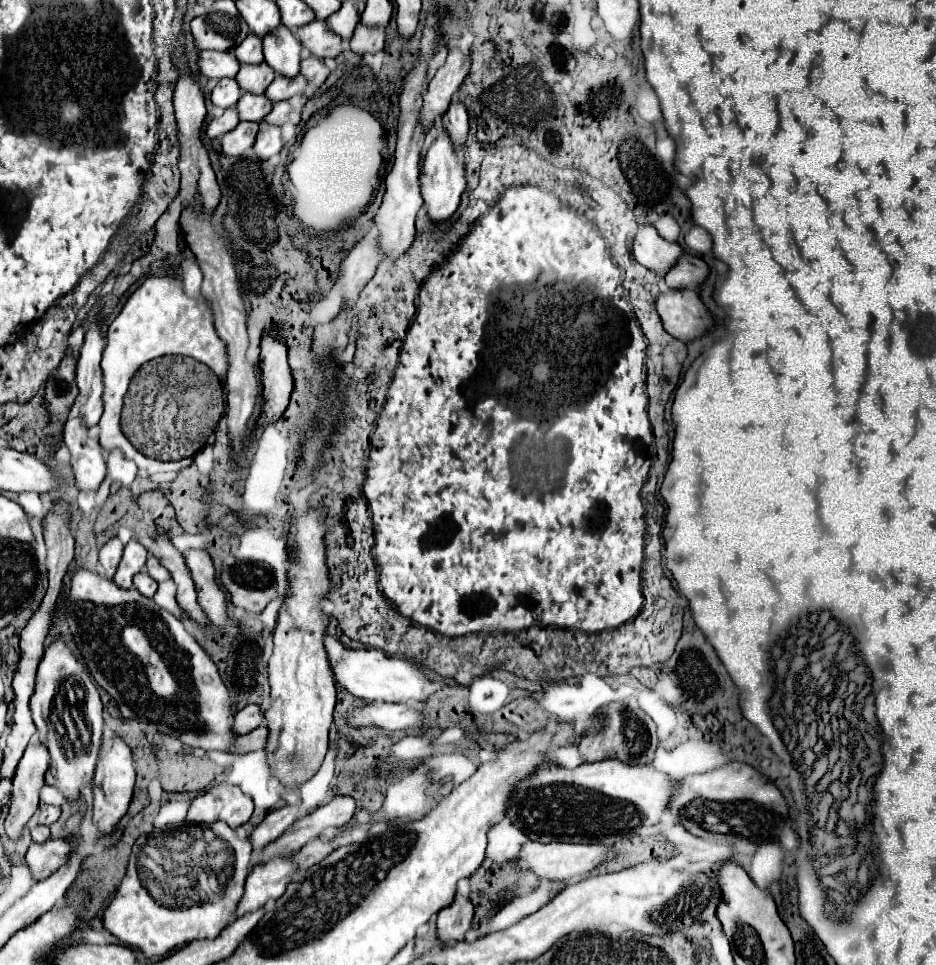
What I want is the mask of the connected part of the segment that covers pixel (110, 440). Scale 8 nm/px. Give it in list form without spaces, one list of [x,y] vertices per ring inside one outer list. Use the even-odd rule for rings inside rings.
[[[150,275],[146,281],[128,297],[126,305],[122,307],[120,315],[110,323],[106,333],[106,349],[102,357],[102,371],[104,371],[104,413],[100,419],[100,445],[106,451],[120,449],[124,457],[132,459],[140,471],[146,475],[154,475],[160,471],[176,471],[182,467],[188,467],[192,459],[162,463],[156,459],[148,459],[140,451],[132,447],[132,443],[124,437],[120,431],[120,411],[122,411],[122,399],[128,391],[128,383],[132,375],[144,365],[146,361],[162,355],[184,355],[192,357],[196,361],[204,361],[218,379],[224,383],[226,371],[228,371],[228,357],[226,357],[226,345],[216,335],[214,321],[212,321],[212,307],[204,299],[192,299],[184,293],[182,279],[172,275]]]

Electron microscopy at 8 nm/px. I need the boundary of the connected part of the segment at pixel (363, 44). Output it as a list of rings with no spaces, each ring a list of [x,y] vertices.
[[[358,23],[352,39],[350,39],[350,49],[358,55],[364,53],[376,53],[384,49],[384,29],[368,29],[366,25]]]

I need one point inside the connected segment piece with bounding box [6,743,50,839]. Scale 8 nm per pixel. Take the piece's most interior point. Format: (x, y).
(29, 778)

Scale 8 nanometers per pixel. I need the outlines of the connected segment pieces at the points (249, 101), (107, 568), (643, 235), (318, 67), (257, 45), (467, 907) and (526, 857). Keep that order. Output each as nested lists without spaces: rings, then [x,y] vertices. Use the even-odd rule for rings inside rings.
[[[244,93],[236,107],[242,121],[262,121],[272,111],[272,101],[266,95]]]
[[[110,539],[102,549],[100,549],[100,565],[104,567],[104,575],[108,579],[114,577],[116,569],[118,569],[118,563],[122,559],[122,551],[124,551],[124,545],[120,543],[120,539]]]
[[[642,225],[634,237],[634,257],[638,263],[664,275],[682,255],[678,243],[670,243],[658,235],[654,225]]]
[[[310,55],[308,59],[302,61],[300,73],[308,79],[308,83],[320,87],[320,85],[326,81],[326,77],[330,75],[330,69],[324,65],[324,61],[320,61],[318,57],[312,57],[312,55]]]
[[[250,33],[238,47],[236,47],[236,59],[240,63],[262,63],[262,39]]]
[[[456,893],[454,901],[438,911],[438,937],[442,943],[462,941],[464,933],[470,929],[474,907],[468,897]]]
[[[528,841],[522,845],[516,863],[526,863],[526,867],[542,877],[542,879],[550,879],[550,881],[578,881],[582,877],[586,877],[594,867],[602,865],[604,861],[614,859],[614,851],[606,851],[598,845],[574,845],[574,843],[536,843],[536,841]]]

